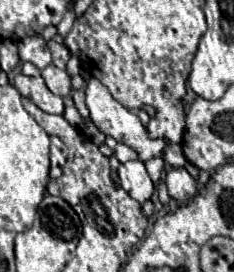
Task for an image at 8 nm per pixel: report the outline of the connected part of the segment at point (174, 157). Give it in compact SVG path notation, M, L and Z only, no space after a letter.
M170 144L163 151L162 158L165 164L173 167L184 167L187 160L180 144Z

